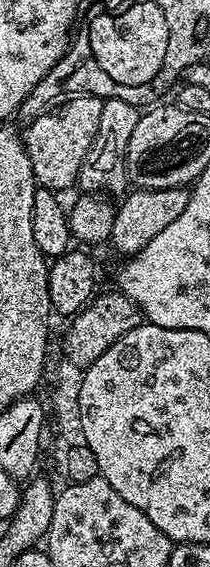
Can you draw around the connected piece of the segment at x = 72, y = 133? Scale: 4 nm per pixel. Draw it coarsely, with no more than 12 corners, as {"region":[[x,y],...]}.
{"region":[[72,95],[22,133],[36,184],[77,184],[99,97]]}

